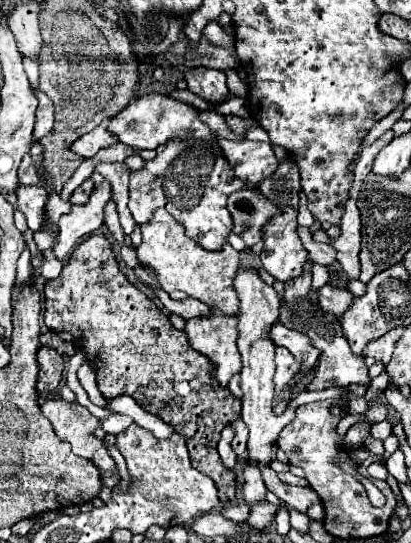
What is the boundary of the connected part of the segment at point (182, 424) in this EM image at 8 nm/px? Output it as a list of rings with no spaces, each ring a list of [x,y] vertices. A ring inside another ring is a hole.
[[[91,235],[81,245],[77,245],[61,275],[45,283],[45,325],[51,331],[65,331],[73,335],[75,349],[83,351],[85,361],[97,373],[97,383],[103,397],[113,399],[117,395],[131,395],[145,411],[169,423],[187,439],[191,465],[215,481],[219,499],[223,503],[235,499],[235,475],[223,467],[217,453],[217,443],[221,429],[239,419],[241,401],[235,399],[229,389],[217,387],[217,381],[211,377],[209,359],[193,351],[183,331],[177,331],[169,317],[143,291],[127,281],[127,277],[117,267],[117,259],[109,241],[103,235]],[[181,381],[187,381],[191,387],[187,395],[179,395],[175,391],[175,385]]]

